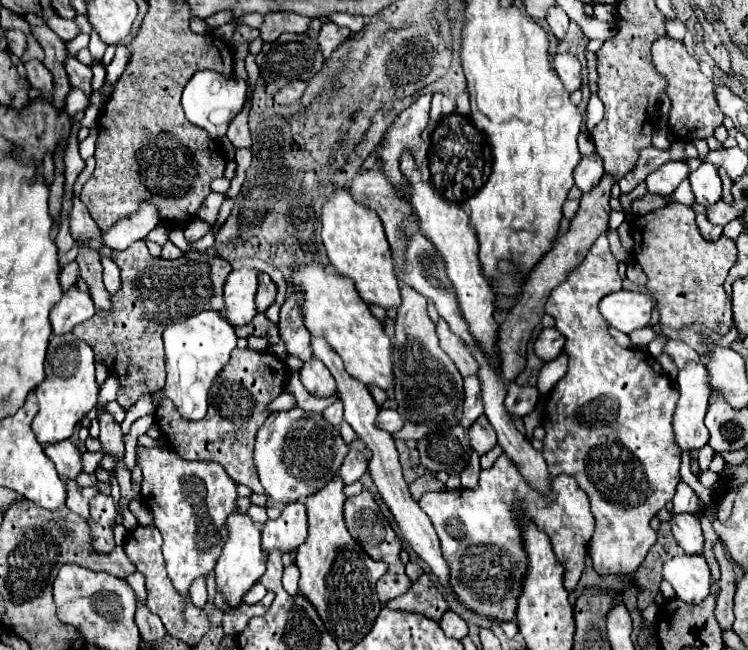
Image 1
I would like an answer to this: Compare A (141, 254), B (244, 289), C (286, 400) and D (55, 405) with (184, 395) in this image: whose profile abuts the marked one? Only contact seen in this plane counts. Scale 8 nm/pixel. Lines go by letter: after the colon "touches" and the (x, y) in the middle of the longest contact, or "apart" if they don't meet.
A: touches (164, 344)
B: touches (227, 321)
C: apart
D: apart

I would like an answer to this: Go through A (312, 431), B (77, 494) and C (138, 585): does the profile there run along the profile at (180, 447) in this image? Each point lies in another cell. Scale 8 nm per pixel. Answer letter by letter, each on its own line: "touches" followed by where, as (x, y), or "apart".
A: touches (253, 457)
B: apart
C: apart

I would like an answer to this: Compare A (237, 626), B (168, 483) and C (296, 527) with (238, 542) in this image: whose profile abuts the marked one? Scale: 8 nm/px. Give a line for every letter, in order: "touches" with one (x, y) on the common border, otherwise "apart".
A: touches (236, 608)
B: touches (225, 539)
C: touches (260, 541)

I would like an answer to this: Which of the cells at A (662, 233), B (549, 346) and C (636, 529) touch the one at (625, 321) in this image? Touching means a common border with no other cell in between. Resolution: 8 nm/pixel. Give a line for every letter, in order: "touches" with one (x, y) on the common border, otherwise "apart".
A: touches (650, 295)
B: apart
C: touches (599, 303)

